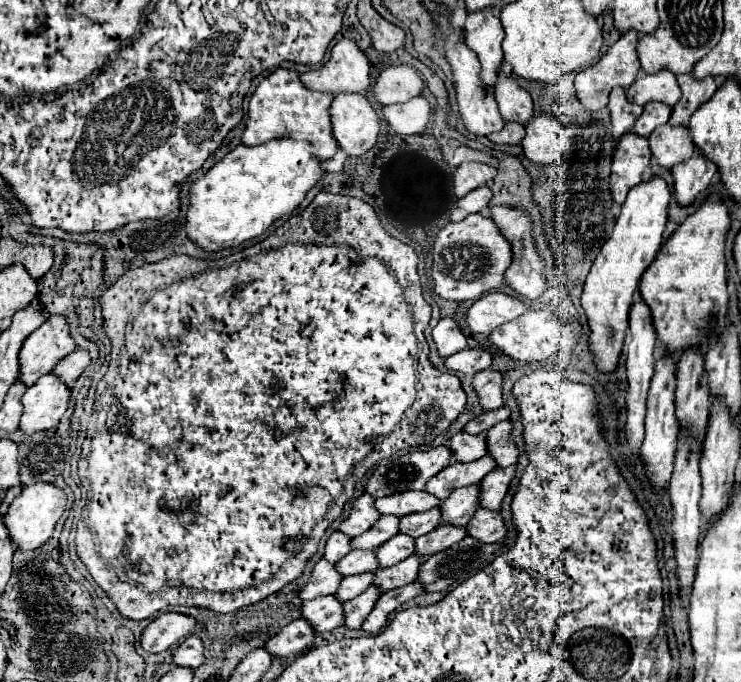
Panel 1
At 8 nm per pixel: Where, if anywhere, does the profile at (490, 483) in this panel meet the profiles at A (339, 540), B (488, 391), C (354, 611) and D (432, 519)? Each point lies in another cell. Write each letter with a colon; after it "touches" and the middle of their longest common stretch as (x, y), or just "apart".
A: apart
B: apart
C: apart
D: apart

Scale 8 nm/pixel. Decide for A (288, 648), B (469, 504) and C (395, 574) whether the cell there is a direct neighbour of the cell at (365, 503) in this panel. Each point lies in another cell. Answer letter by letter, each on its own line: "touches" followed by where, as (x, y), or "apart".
A: apart
B: apart
C: apart

